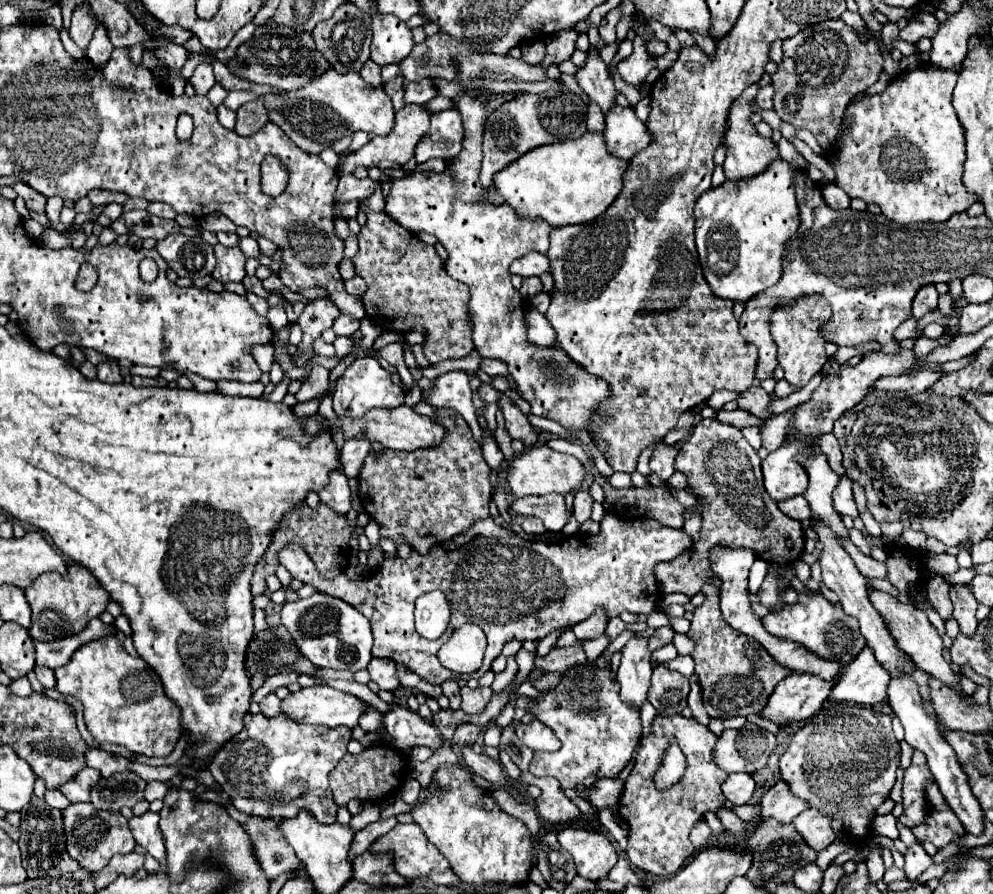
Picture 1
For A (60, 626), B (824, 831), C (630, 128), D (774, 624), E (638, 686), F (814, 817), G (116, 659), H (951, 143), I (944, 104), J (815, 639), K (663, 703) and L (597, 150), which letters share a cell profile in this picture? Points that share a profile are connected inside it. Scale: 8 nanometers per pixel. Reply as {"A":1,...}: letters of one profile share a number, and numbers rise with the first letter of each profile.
{"A":1,"B":2,"C":3,"D":4,"E":5,"F":2,"G":6,"H":7,"I":7,"J":4,"K":8,"L":9}

